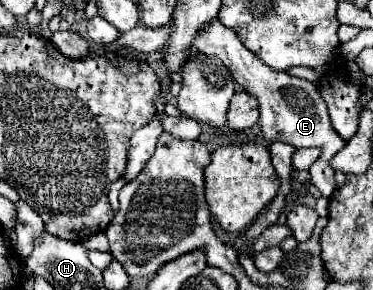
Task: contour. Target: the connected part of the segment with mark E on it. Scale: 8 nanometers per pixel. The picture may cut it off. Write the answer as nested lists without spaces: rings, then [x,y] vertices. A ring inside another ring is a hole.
[[[218,19],[199,33],[197,39],[192,42],[192,47],[207,56],[218,57],[230,69],[234,81],[240,87],[244,87],[244,91],[258,97],[260,101],[260,123],[258,125],[260,125],[262,137],[268,143],[280,141],[296,149],[318,147],[322,151],[322,155],[308,169],[310,183],[316,185],[324,197],[330,197],[336,191],[334,169],[330,167],[330,159],[346,145],[346,141],[342,141],[342,137],[334,133],[326,103],[320,91],[316,89],[316,85],[306,79],[292,77],[286,71],[272,71],[250,49],[246,49],[246,45],[240,41],[234,30],[224,27]]]

